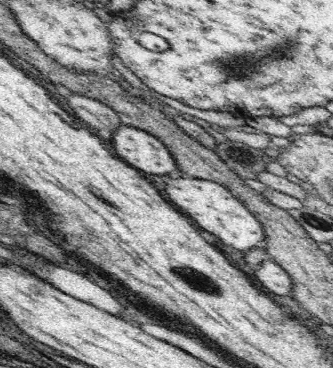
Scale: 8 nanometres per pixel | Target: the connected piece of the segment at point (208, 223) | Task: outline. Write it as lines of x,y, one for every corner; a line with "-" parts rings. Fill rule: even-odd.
176,174
165,183
165,191
174,205
191,217
197,227
217,236
223,244
244,252
263,246
267,242
266,234
256,216
219,183
193,177
185,179

